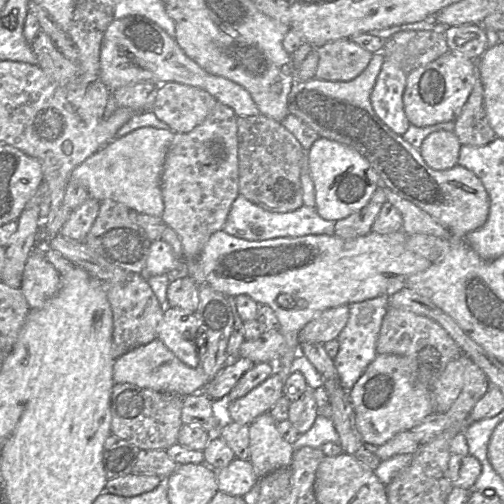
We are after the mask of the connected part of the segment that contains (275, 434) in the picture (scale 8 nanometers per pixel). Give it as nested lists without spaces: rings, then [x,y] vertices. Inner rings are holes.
[[[266,412],[249,425],[249,461],[261,479],[267,474],[290,466],[294,451],[277,430],[277,422]]]

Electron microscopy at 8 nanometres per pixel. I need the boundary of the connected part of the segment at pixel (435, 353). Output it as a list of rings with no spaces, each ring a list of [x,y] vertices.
[[[389,308],[383,317],[377,343],[377,354],[395,354],[411,360],[411,369],[418,381],[432,388],[446,365],[459,358],[461,348],[437,322],[408,310]]]

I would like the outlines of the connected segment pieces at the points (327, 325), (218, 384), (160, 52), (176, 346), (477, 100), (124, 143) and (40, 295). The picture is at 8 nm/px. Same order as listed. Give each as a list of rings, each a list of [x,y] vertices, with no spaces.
[[[340,305],[320,312],[300,330],[298,334],[299,343],[324,344],[337,339],[348,318],[348,305]]]
[[[242,357],[230,361],[206,384],[202,391],[213,400],[228,395],[244,373],[254,364],[251,360]]]
[[[139,15],[113,19],[109,24],[100,50],[100,79],[111,92],[143,81],[156,84],[177,82],[207,91],[217,102],[233,109],[237,117],[260,113],[247,90],[235,82],[202,69],[185,54],[174,37],[152,20]]]
[[[167,306],[164,310],[157,338],[189,367],[200,363],[198,348],[194,344],[201,321],[195,312]]]
[[[476,61],[473,90],[455,121],[453,130],[461,145],[485,146],[497,138],[486,116],[483,92],[478,61]]]
[[[142,127],[125,136],[115,137],[75,167],[70,179],[82,184],[89,196],[99,202],[111,199],[135,212],[161,216],[164,210],[161,173],[173,136],[170,129]]]
[[[39,242],[29,255],[20,290],[30,309],[40,308],[55,296],[61,288],[61,276],[45,257],[45,249]]]

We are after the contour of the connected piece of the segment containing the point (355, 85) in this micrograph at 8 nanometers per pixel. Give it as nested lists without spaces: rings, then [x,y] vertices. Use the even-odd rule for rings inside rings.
[[[374,53],[366,69],[351,81],[324,81],[317,78],[305,82],[297,82],[293,85],[288,95],[288,112],[296,116],[319,137],[336,141],[355,149],[377,173],[380,184],[385,189],[412,202],[414,205],[428,213],[442,227],[452,235],[464,238],[466,234],[483,226],[489,215],[489,196],[481,180],[470,170],[456,164],[447,170],[434,170],[430,168],[418,149],[405,141],[401,135],[394,133],[385,125],[374,112],[370,95],[384,61],[382,53]]]

